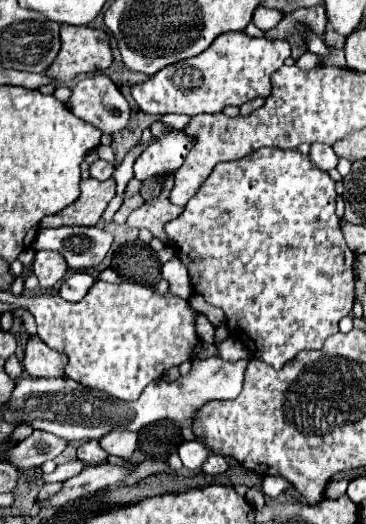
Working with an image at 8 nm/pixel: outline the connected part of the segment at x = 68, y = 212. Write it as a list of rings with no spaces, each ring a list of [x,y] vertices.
[[[88,178],[80,182],[80,196],[74,204],[56,212],[54,216],[46,216],[42,220],[42,228],[58,228],[58,226],[94,226],[108,202],[116,192],[116,182],[110,178],[106,182]]]

